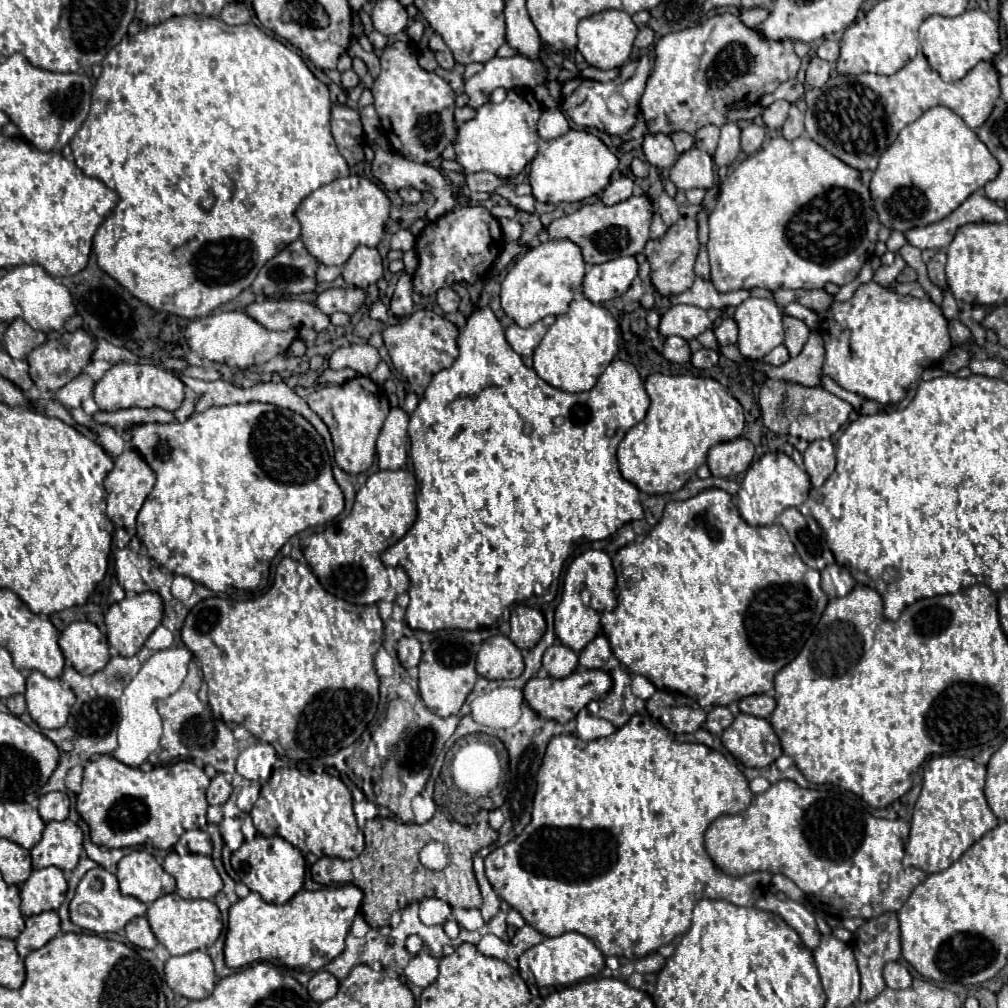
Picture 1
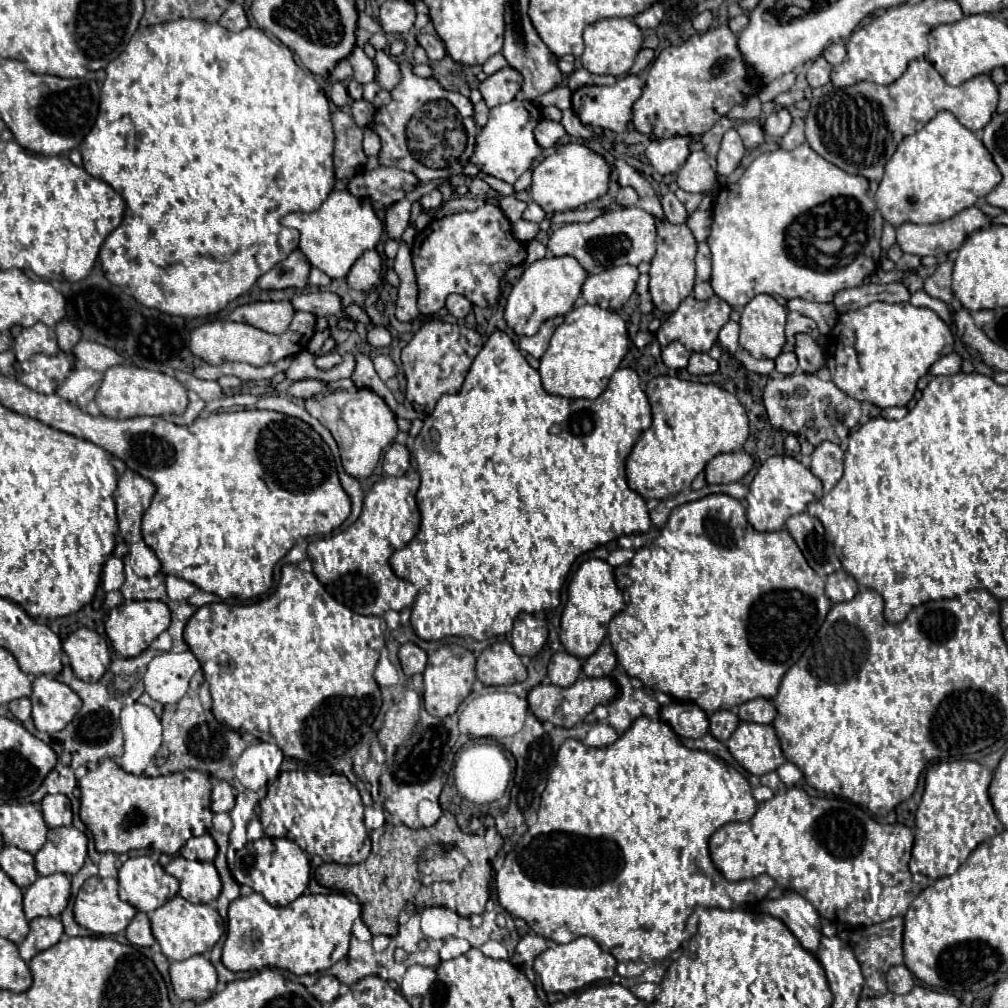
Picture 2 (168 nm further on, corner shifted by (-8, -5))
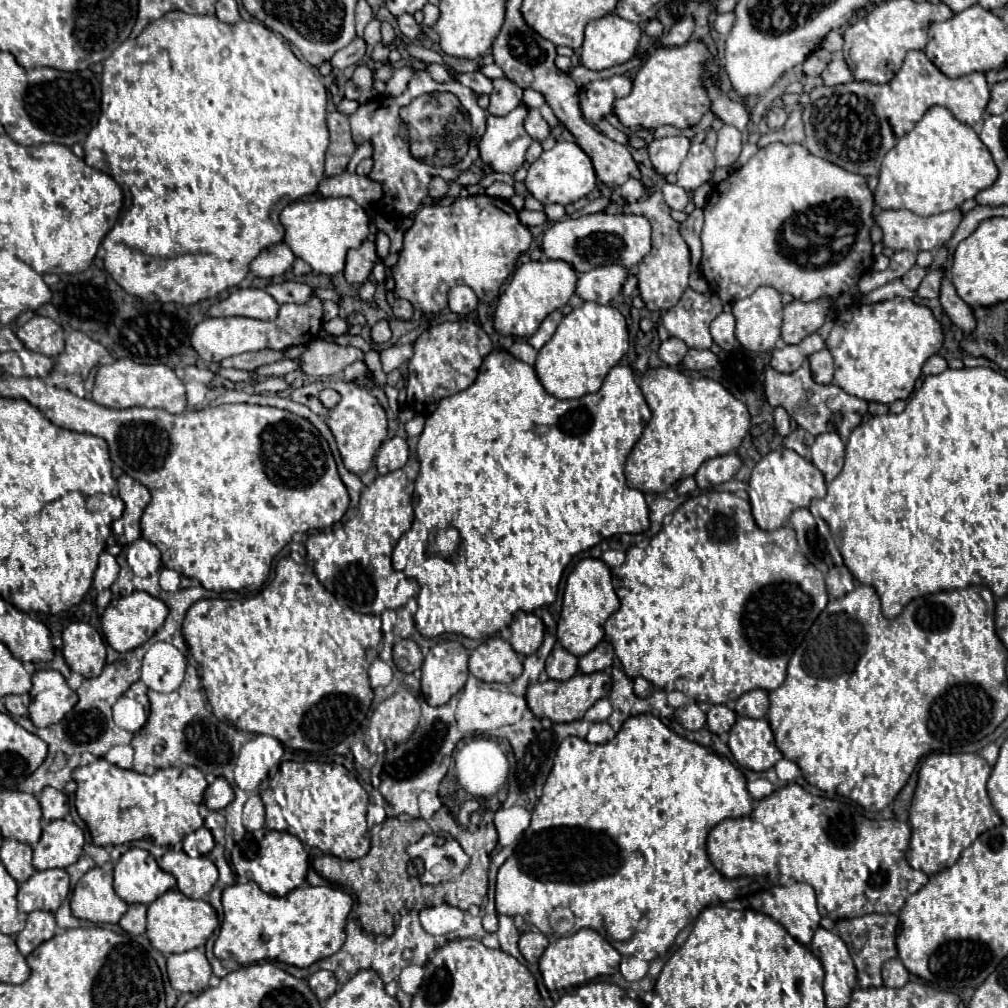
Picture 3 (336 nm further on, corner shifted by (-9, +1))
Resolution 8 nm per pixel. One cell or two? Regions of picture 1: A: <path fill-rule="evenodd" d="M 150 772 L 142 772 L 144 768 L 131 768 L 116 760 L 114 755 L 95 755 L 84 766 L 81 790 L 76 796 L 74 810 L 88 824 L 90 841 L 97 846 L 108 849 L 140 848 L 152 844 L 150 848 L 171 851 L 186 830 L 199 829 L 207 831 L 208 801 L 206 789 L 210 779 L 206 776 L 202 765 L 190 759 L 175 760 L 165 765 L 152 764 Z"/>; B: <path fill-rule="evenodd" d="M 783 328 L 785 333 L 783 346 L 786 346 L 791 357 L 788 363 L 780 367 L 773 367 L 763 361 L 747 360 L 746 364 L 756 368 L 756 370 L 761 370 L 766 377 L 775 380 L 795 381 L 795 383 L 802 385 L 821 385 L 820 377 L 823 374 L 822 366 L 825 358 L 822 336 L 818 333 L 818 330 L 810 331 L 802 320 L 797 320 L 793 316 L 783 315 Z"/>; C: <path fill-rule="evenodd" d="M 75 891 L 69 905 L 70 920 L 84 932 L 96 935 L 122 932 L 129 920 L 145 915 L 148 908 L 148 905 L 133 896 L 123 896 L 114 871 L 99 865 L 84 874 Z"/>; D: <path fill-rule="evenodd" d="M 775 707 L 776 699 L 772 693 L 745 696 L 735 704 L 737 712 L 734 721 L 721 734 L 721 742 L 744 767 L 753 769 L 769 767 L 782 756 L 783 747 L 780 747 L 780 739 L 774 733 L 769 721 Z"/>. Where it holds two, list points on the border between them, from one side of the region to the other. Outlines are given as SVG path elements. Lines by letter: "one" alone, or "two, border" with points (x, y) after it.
A: one
B: two, border (811, 331), (801, 352), (791, 358)
C: one
D: two, border (737, 712), (741, 711), (768, 719)

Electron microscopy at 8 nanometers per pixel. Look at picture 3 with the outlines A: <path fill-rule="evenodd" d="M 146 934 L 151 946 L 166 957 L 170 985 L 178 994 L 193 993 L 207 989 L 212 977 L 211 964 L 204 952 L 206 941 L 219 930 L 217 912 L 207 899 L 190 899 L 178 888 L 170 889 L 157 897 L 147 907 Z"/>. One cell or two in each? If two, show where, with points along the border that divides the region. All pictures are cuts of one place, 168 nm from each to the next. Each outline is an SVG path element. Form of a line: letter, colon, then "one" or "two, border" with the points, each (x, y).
A: two, border (202, 947), (171, 953), (166, 958)

